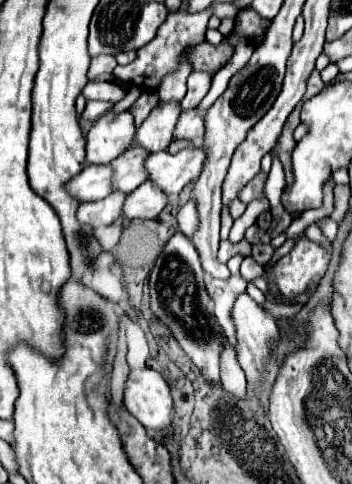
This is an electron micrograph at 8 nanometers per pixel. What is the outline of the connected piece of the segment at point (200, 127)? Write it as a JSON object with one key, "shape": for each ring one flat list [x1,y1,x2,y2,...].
{"shape":[[184,111,176,123,174,129,174,139,202,139,204,135,204,121,202,115,192,111]]}

